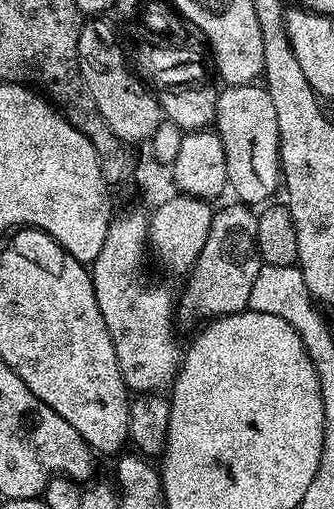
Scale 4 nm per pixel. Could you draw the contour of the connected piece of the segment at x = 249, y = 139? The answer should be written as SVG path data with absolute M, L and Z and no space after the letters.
M265 85L226 86L219 89L213 125L224 144L228 186L232 194L234 190L238 197L235 199L251 208L269 203L273 199L270 197L280 190L282 162L278 158L276 108L272 105L272 96L268 96Z

